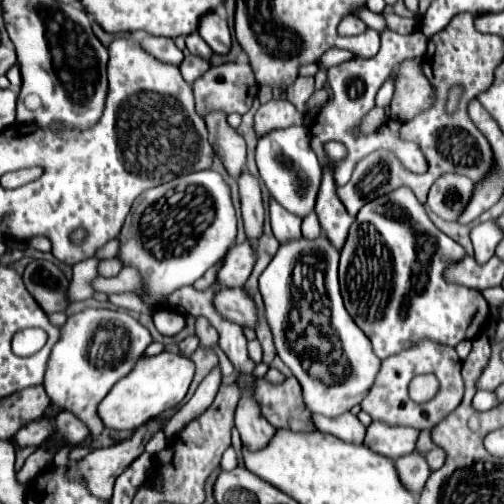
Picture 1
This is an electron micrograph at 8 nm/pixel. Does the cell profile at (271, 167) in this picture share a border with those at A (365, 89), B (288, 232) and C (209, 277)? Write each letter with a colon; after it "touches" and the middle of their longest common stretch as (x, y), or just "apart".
A: touches (310, 136)
B: touches (284, 207)
C: apart

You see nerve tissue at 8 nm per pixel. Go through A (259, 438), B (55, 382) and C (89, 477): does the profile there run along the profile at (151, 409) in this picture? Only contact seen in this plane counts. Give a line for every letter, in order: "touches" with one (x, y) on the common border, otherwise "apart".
A: apart
B: touches (111, 388)
C: touches (143, 425)

